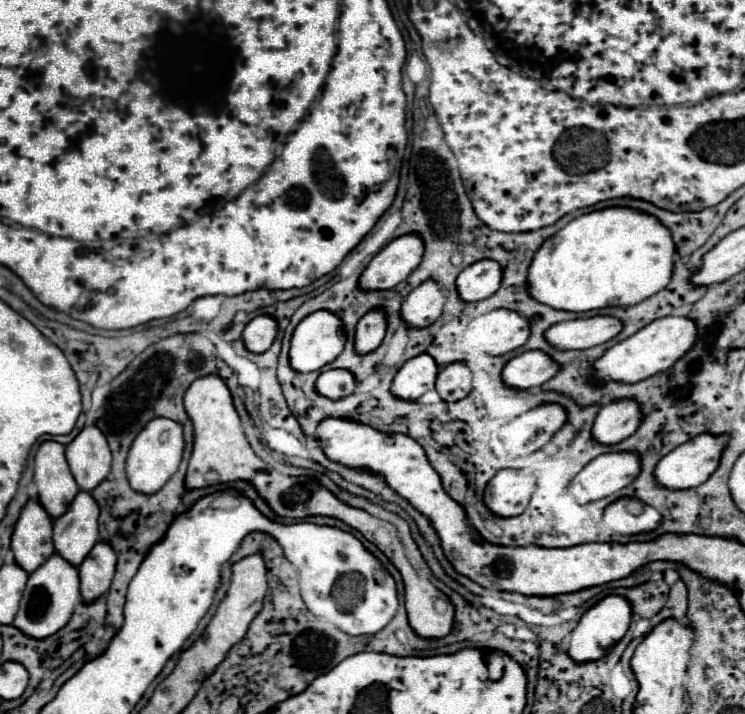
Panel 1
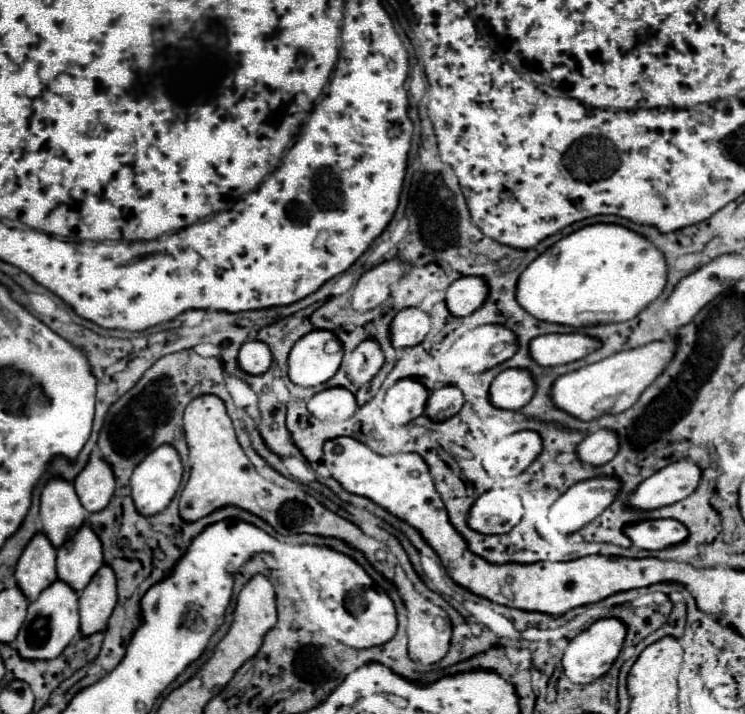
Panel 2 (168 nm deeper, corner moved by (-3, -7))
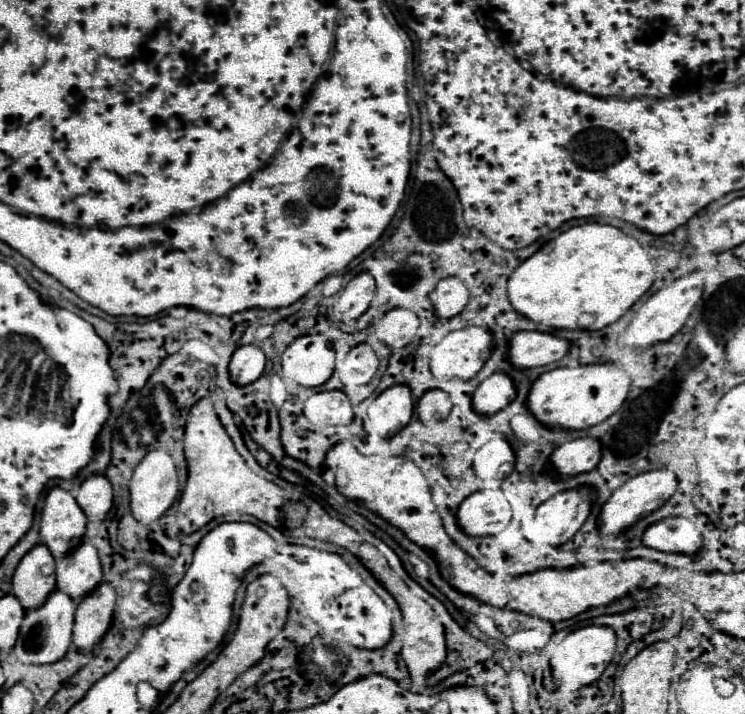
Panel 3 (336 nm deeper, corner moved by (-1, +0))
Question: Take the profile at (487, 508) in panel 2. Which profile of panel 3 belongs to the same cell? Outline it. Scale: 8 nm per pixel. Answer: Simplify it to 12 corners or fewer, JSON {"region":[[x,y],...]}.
{"region":[[499,489],[475,491],[457,519],[469,535],[497,535],[511,521]]}

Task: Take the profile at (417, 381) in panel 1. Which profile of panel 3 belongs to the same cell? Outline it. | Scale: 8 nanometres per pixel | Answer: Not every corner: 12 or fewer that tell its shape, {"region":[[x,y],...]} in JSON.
{"region":[[391,385],[371,401],[367,415],[385,437],[405,427],[415,397]]}

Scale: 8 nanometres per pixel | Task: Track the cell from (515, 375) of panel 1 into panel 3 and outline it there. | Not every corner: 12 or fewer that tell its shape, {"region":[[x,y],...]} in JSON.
{"region":[[493,373],[473,393],[477,413],[507,407],[517,397],[507,373]]}

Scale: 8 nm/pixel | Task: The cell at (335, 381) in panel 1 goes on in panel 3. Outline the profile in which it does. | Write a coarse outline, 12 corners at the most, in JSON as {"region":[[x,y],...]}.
{"region":[[319,391],[303,403],[311,423],[347,425],[353,405],[343,391]]}

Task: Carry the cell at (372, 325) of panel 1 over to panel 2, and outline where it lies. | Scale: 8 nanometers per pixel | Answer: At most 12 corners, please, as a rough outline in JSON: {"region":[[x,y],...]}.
{"region":[[363,340],[349,358],[347,376],[365,384],[385,358],[375,340]]}

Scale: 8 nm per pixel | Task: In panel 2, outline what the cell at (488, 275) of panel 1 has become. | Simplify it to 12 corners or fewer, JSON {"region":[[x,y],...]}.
{"region":[[463,276],[445,290],[453,316],[469,316],[489,296],[487,280]]}

